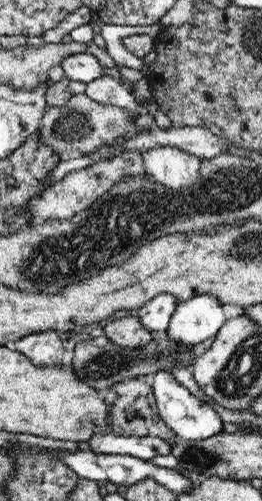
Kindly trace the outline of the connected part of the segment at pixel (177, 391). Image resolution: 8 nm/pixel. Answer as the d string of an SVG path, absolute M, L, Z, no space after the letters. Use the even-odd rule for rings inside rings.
M159 369L150 378L152 390L156 399L156 404L160 416L171 431L178 435L179 440L199 440L207 439L212 435L217 435L223 431L223 421L217 411L214 411L207 402L200 400L181 382L175 380L168 369Z

